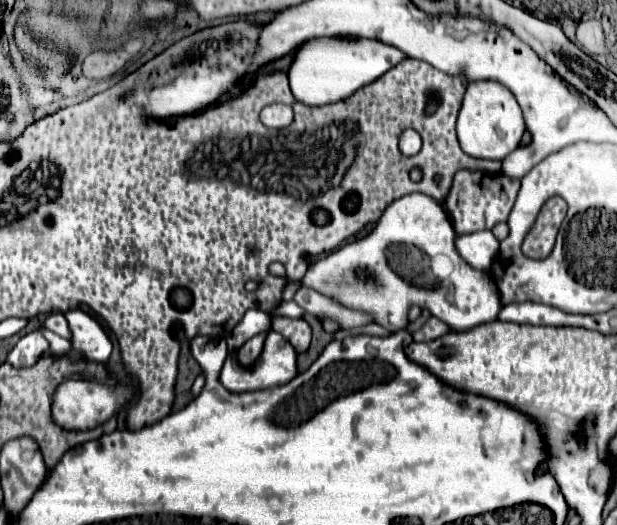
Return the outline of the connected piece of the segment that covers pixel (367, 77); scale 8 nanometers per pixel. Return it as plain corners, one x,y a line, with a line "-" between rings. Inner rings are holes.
314,38
294,50
294,60
288,68
290,88
296,100
308,106
332,104
348,98
358,88
374,82
394,68
406,54
378,40
368,38

